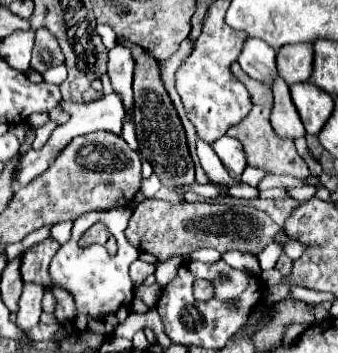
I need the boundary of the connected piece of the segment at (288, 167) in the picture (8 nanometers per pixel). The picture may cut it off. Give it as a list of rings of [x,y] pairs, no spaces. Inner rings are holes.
[[[234,62],[232,72],[234,72],[234,76],[236,76],[240,82],[244,82],[244,86],[248,88],[248,92],[250,92],[250,96],[252,96],[252,110],[250,110],[250,114],[248,114],[246,118],[242,118],[242,120],[240,120],[236,126],[232,126],[226,134],[228,134],[230,138],[240,140],[240,144],[244,146],[244,154],[246,154],[248,166],[262,168],[262,170],[268,172],[268,174],[290,174],[290,176],[302,178],[302,180],[308,178],[308,176],[310,176],[310,170],[308,170],[306,162],[302,160],[302,156],[296,152],[294,142],[288,140],[288,138],[280,138],[280,136],[272,130],[272,126],[270,126],[270,122],[268,122],[268,116],[270,116],[270,110],[272,110],[272,94],[270,94],[262,84],[258,84],[256,80],[252,80],[252,78],[242,70],[238,62]]]

